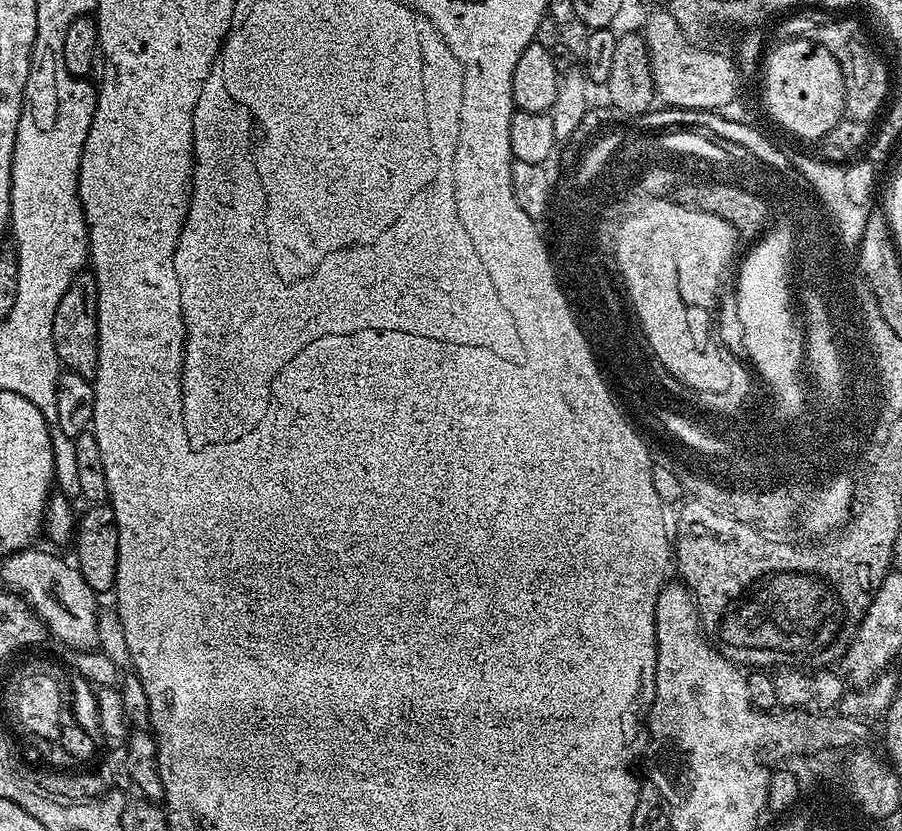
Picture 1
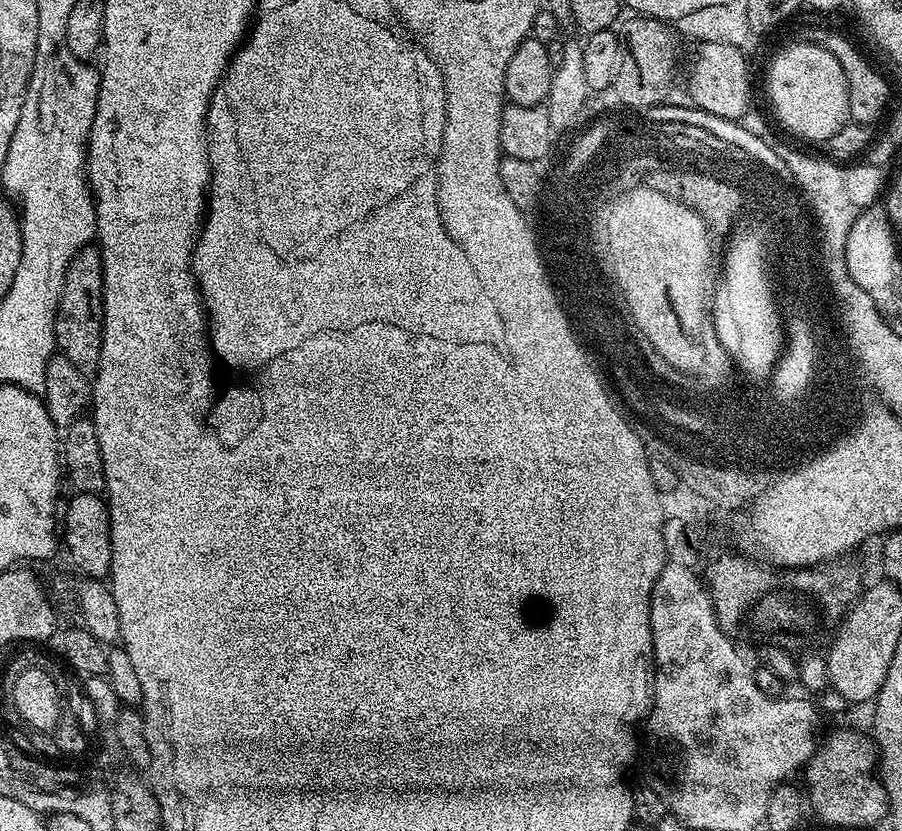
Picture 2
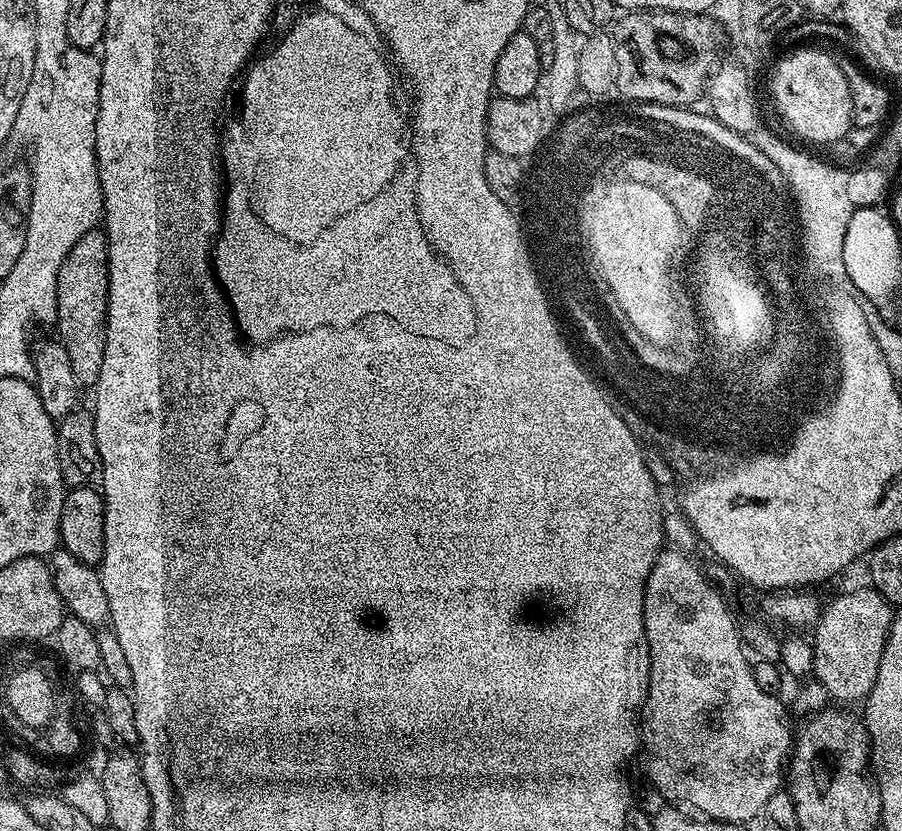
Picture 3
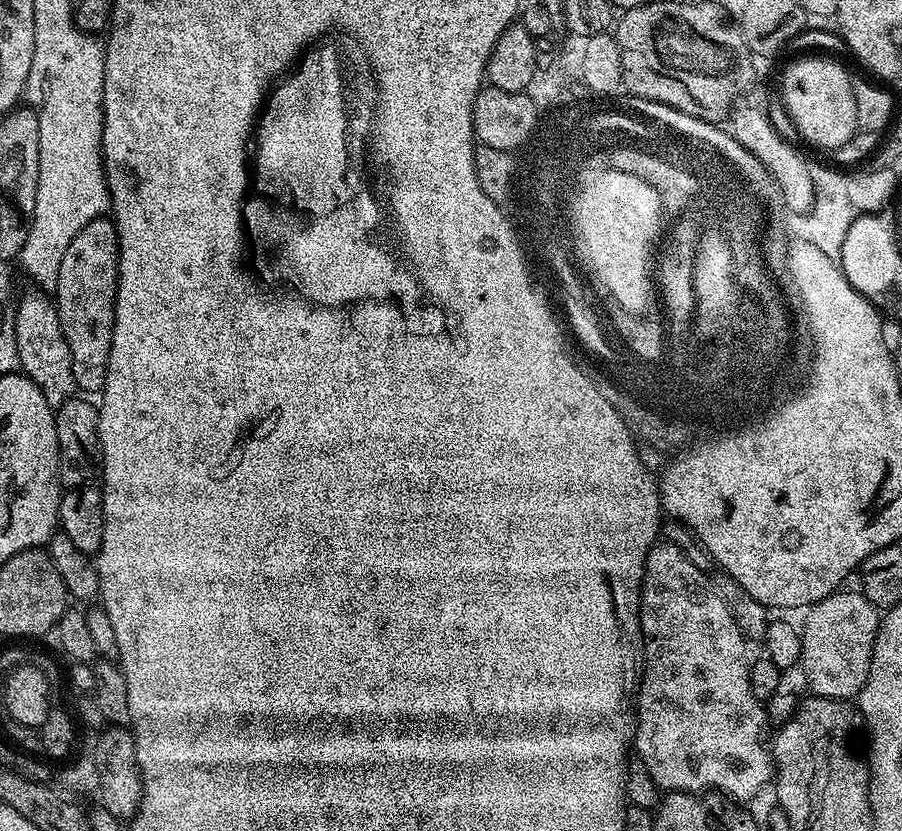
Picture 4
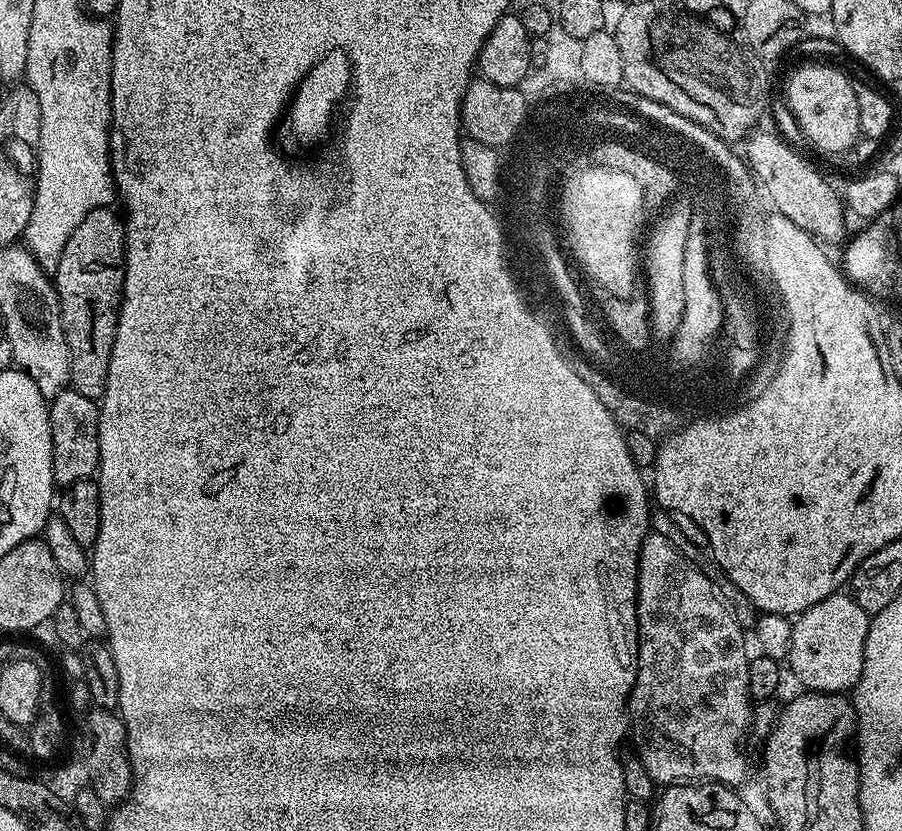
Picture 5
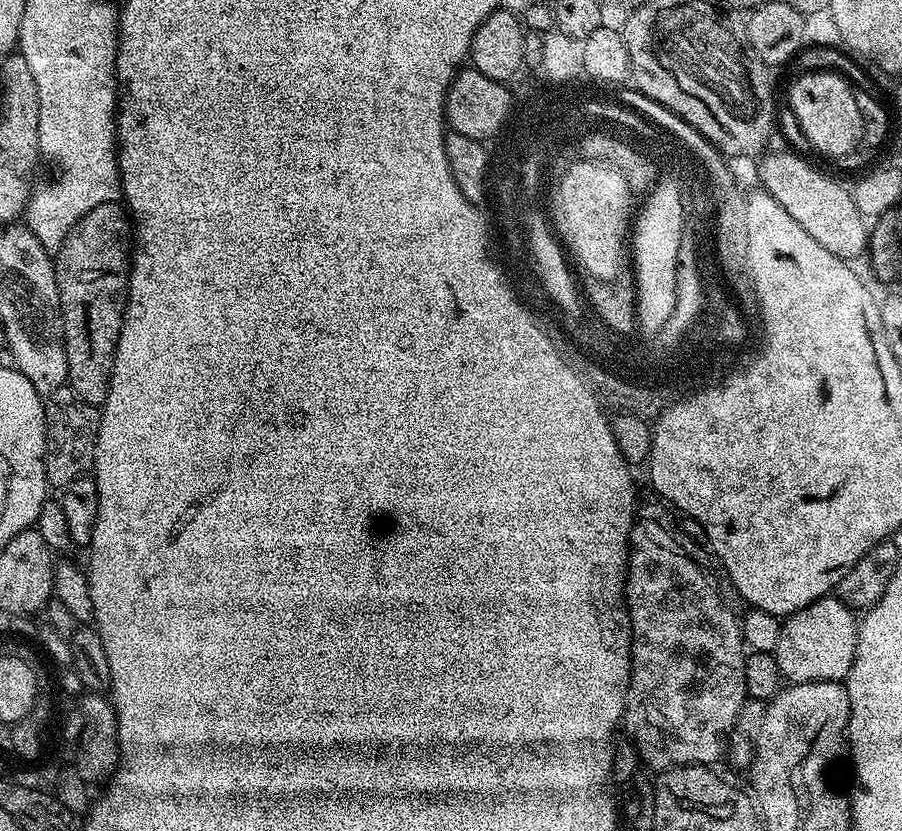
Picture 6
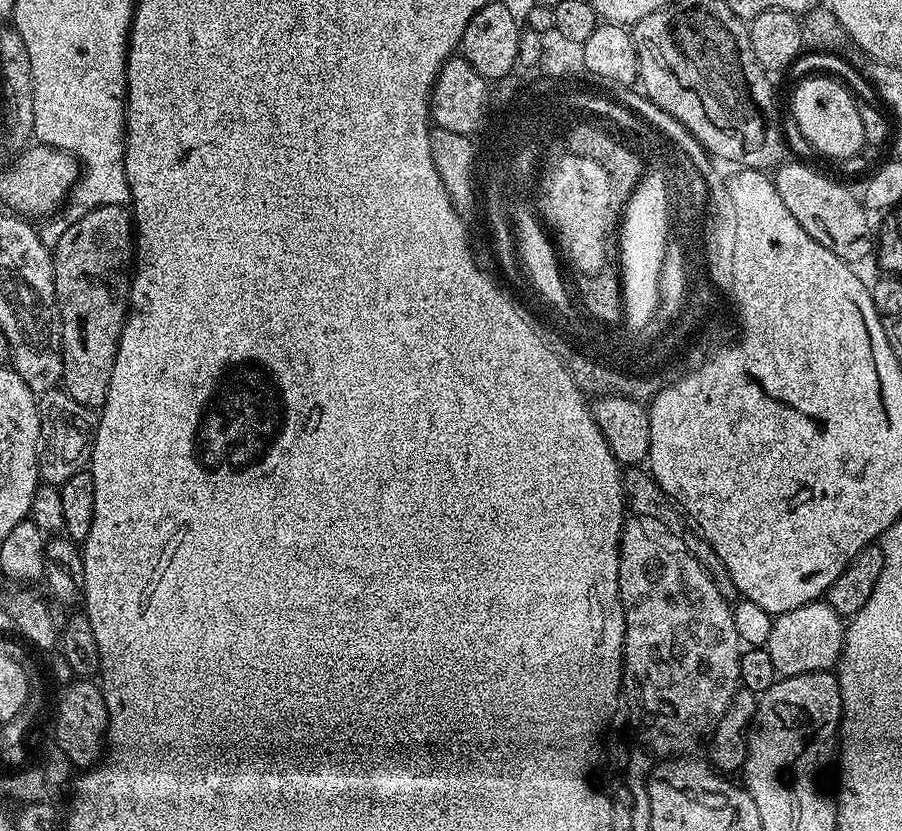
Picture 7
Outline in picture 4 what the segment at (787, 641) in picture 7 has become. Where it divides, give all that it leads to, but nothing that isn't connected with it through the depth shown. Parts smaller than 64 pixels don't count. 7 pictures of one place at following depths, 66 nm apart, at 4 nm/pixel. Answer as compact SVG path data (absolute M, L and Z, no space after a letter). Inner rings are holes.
M837 590L822 598L817 604L807 609L802 631L800 633L799 671L804 671L804 680L813 689L815 695L825 696L831 700L847 700L859 697L862 686L870 674L870 662L874 650L874 638L880 629L881 609L876 608L859 590L844 592Z

